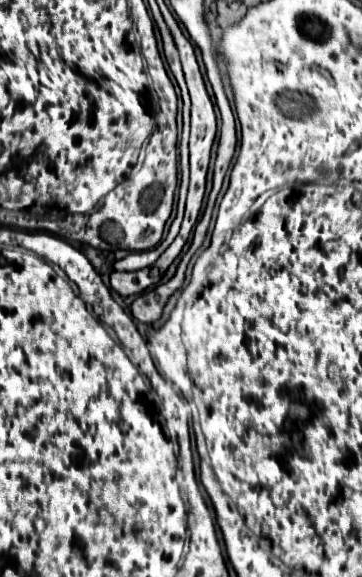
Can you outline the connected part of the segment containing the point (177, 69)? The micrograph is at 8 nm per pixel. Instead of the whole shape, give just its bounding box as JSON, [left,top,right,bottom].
[156,18,188,94]

